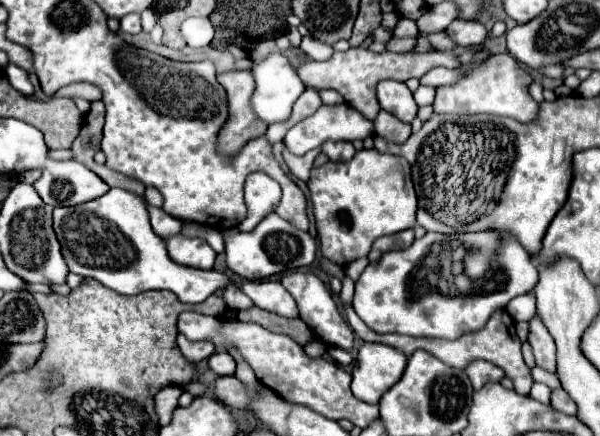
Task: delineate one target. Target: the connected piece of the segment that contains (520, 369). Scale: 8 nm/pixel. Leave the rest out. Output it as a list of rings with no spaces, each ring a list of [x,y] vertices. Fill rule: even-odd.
[[[351,304],[345,306],[345,316],[347,316],[347,322],[351,324],[351,328],[355,330],[355,334],[361,336],[365,342],[389,344],[389,346],[401,350],[405,356],[411,356],[415,350],[423,348],[423,350],[431,352],[433,356],[437,356],[441,362],[447,362],[449,366],[455,366],[455,368],[461,368],[461,370],[463,370],[465,366],[469,366],[473,360],[487,360],[487,362],[491,362],[491,364],[495,364],[495,366],[499,366],[499,368],[505,370],[505,376],[511,378],[511,382],[513,382],[517,394],[529,394],[529,390],[531,390],[531,386],[533,386],[533,378],[531,378],[529,368],[527,368],[527,364],[523,362],[523,356],[521,356],[521,340],[519,340],[519,336],[515,334],[515,328],[511,328],[511,326],[513,326],[513,320],[511,320],[511,316],[509,316],[505,310],[497,310],[497,312],[489,318],[489,322],[487,322],[487,326],[485,326],[483,330],[465,334],[465,336],[461,336],[461,338],[457,338],[457,340],[413,338],[413,336],[401,336],[401,334],[377,334],[377,332],[373,332],[369,326],[365,326],[365,324],[359,320],[359,316],[355,314],[355,310],[353,310]]]

